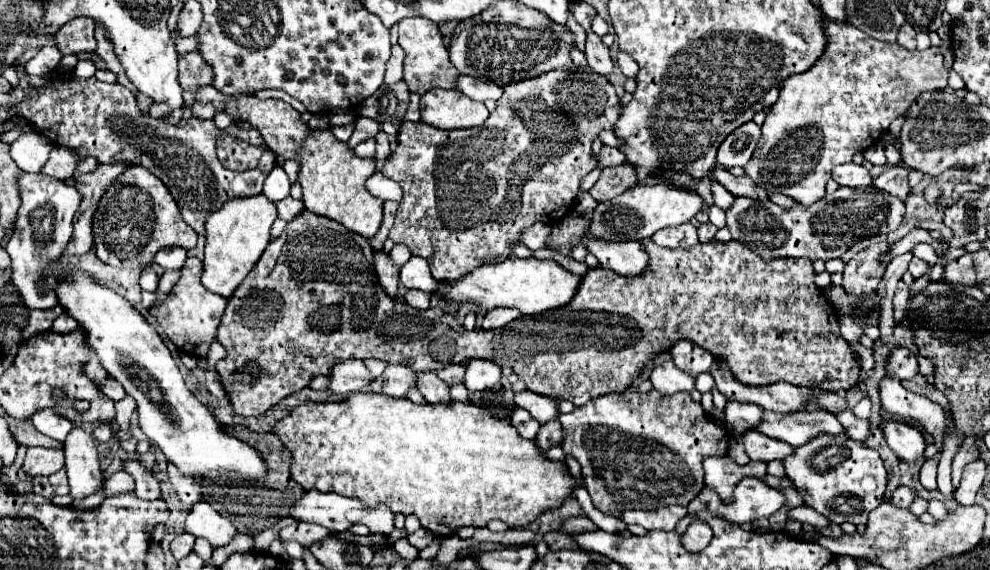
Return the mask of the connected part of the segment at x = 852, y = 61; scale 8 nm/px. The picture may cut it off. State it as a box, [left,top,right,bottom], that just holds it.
[745,17,947,205]

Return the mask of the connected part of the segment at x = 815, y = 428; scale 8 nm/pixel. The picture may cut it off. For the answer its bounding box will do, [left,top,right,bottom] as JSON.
[761,411,845,447]

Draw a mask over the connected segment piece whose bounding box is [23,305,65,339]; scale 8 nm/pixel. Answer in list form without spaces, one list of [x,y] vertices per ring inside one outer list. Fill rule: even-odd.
[[[55,305],[51,309],[35,309],[31,311],[31,317],[29,317],[29,325],[23,329],[23,339],[29,339],[41,331],[47,331],[53,323],[53,319],[57,315],[63,315],[65,309],[61,305]]]

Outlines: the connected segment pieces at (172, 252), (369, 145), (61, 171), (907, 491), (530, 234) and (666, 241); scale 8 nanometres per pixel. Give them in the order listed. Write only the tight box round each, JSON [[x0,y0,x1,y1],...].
[[153,247,187,271],[355,139,375,159],[41,147,83,179],[891,487,917,507],[521,223,551,249],[651,223,699,247]]

